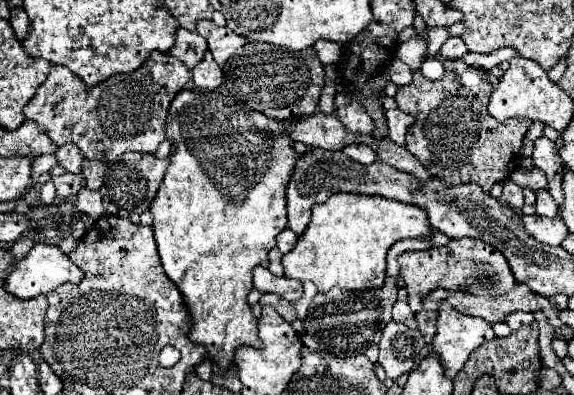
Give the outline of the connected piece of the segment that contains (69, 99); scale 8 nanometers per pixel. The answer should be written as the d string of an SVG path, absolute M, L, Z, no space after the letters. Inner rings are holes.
M157 50L151 52L145 64L137 68L137 72L133 70L129 78L109 78L91 88L77 74L69 72L69 68L61 64L53 64L47 80L37 88L35 96L29 100L23 112L25 118L35 120L39 124L41 132L45 132L53 140L53 144L63 146L65 142L73 142L81 148L87 160L115 162L119 160L121 154L129 150L153 154L159 148L159 144L165 140L165 116L169 102L173 100L177 90L189 84L189 80L191 80L191 72L185 68L185 64L181 64L181 60L169 56L169 52L157 52Z

